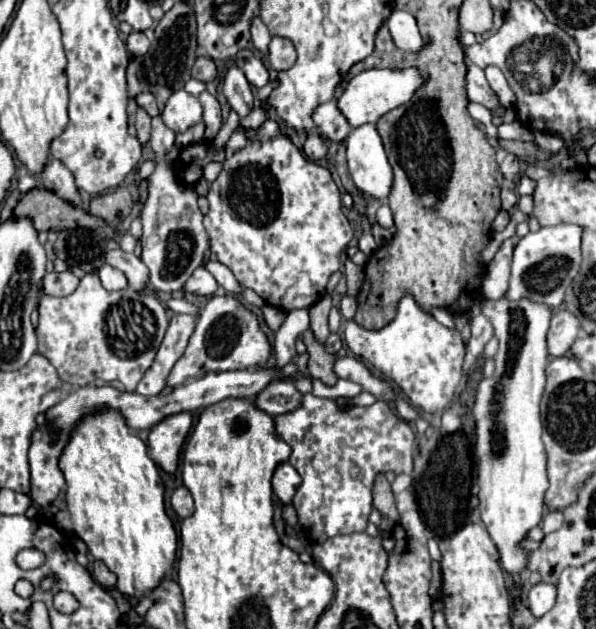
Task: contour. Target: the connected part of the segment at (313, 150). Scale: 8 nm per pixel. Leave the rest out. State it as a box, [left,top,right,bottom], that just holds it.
[303,135,327,161]

